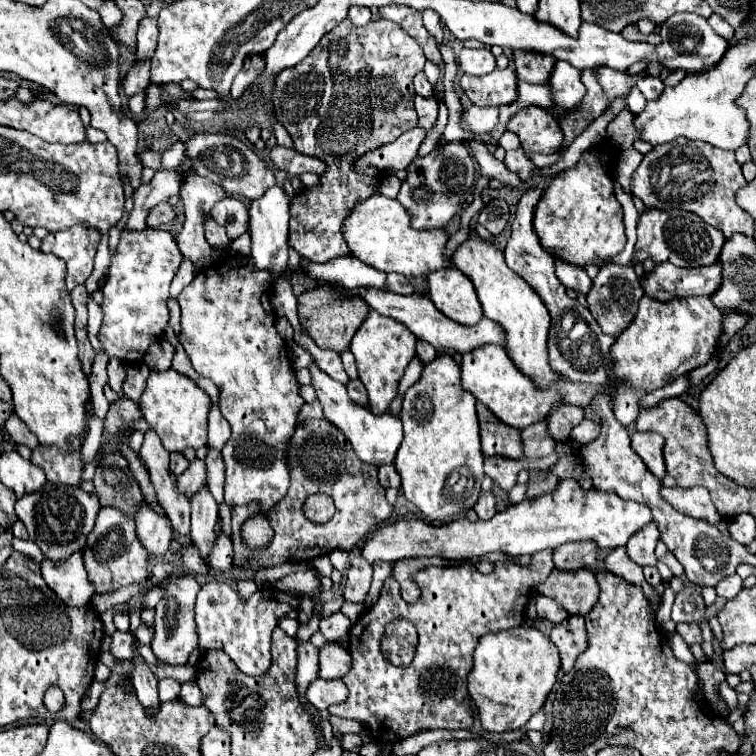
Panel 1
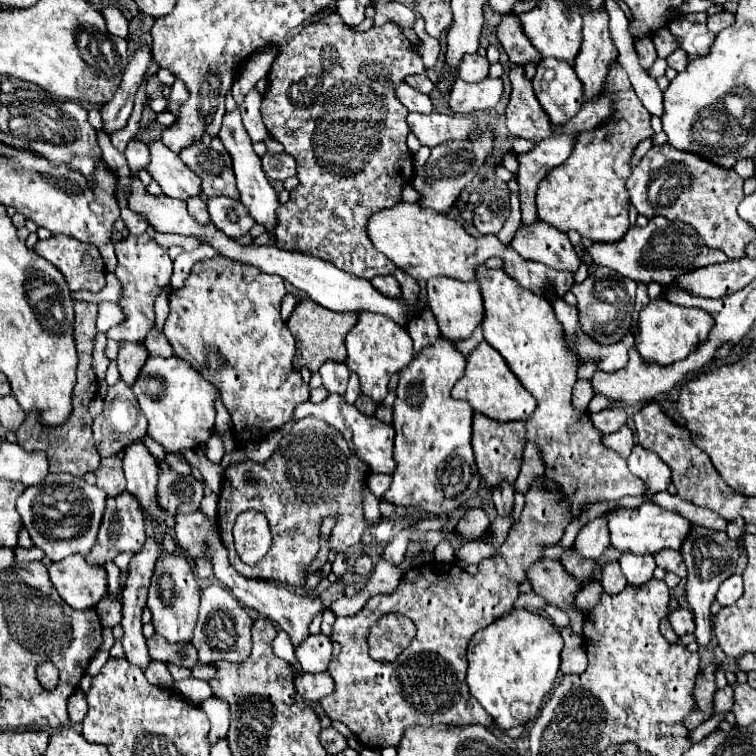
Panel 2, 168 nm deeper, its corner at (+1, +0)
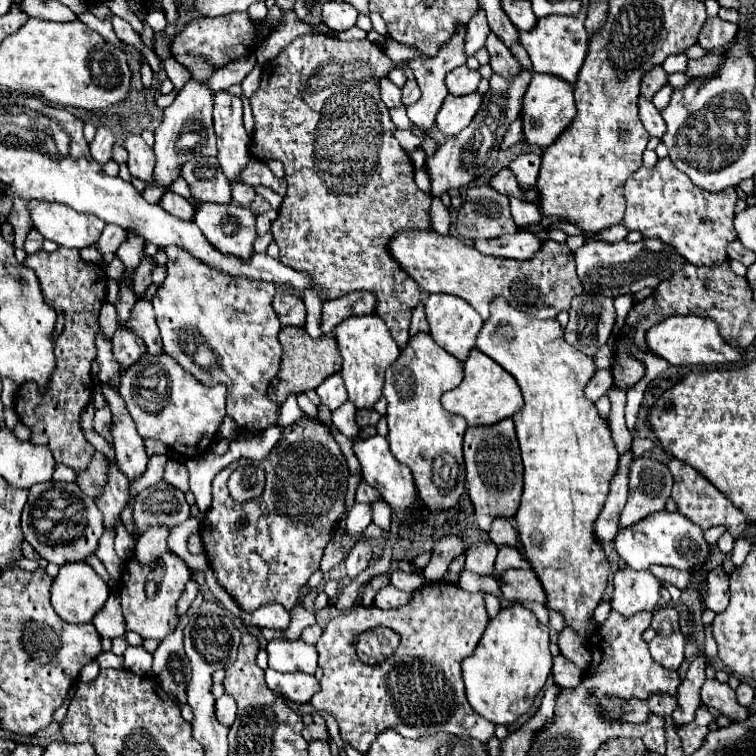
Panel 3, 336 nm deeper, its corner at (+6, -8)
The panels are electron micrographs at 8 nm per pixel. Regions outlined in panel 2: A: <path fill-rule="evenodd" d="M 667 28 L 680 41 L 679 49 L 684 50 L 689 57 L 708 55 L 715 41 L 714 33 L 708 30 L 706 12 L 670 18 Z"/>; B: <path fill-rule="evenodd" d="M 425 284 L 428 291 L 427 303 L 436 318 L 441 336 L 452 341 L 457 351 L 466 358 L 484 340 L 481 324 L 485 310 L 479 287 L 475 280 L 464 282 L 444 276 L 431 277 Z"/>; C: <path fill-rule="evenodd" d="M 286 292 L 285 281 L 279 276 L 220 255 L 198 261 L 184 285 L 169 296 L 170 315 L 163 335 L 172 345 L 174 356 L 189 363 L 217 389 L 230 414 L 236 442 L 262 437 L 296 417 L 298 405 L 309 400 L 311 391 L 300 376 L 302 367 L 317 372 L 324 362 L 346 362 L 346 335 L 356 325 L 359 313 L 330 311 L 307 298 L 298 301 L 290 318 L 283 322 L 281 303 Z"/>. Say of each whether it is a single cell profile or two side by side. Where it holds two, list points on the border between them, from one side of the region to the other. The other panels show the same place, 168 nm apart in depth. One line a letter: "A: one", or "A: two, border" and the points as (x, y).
A: one
B: two, border (480, 325), (467, 338), (452, 341)
C: two, border (285, 322), (284, 324), (294, 340), (295, 352), (292, 363), (299, 370)

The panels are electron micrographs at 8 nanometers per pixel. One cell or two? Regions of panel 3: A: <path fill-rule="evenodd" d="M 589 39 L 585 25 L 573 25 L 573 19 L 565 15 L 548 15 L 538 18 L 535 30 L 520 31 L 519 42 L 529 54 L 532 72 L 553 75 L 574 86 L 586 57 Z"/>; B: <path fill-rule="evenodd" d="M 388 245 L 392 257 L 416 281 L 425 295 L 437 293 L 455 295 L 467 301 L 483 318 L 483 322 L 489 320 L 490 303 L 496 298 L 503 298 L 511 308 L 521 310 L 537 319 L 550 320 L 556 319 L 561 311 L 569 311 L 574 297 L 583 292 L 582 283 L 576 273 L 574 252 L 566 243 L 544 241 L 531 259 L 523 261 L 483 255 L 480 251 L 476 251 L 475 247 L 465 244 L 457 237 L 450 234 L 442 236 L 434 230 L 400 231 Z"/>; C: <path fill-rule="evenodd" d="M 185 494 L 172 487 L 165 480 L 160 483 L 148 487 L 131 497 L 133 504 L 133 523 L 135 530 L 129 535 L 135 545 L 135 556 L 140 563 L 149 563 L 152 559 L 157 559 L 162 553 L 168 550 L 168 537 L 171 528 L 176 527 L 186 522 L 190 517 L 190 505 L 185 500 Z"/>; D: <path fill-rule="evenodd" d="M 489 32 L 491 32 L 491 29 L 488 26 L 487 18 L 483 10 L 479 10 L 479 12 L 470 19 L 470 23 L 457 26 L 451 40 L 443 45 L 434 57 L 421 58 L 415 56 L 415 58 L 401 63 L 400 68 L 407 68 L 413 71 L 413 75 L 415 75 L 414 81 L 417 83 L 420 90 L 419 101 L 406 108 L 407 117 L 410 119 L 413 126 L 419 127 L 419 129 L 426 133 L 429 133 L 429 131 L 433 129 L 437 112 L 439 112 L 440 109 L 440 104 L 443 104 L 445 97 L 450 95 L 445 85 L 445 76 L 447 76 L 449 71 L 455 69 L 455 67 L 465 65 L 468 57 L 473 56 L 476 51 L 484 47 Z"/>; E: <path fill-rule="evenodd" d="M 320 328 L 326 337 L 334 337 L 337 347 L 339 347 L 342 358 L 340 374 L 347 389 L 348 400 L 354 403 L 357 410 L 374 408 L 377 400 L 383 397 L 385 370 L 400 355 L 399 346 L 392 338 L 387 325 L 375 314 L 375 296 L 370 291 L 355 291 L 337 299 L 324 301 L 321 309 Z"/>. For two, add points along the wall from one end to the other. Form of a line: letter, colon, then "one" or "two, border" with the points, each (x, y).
A: one
B: one
C: two, border (170, 528), (165, 523), (153, 523), (136, 542)
D: two, border (466, 25), (463, 52), (467, 57)
E: two, border (374, 314), (368, 313), (347, 317), (334, 327), (332, 335)

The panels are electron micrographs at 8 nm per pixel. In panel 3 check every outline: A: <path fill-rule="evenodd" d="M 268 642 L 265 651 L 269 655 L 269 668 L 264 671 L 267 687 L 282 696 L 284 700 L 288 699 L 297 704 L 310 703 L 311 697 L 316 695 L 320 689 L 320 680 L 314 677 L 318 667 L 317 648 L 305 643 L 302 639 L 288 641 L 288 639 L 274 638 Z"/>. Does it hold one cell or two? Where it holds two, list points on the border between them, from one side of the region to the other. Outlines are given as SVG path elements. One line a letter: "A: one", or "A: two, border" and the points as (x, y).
A: two, border (269, 668), (278, 672), (302, 671), (314, 675)

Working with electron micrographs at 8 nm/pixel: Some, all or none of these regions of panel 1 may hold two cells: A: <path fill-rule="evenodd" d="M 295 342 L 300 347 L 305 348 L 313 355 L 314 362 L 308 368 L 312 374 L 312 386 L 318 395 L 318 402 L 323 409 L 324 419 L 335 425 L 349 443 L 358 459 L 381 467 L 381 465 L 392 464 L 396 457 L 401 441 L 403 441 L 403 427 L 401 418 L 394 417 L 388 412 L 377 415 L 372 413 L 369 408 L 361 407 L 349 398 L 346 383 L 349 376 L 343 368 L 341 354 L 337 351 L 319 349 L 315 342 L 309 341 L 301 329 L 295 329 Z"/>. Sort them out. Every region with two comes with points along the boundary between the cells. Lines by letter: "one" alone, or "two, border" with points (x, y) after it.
A: two, border (315, 361), (331, 377), (345, 384)

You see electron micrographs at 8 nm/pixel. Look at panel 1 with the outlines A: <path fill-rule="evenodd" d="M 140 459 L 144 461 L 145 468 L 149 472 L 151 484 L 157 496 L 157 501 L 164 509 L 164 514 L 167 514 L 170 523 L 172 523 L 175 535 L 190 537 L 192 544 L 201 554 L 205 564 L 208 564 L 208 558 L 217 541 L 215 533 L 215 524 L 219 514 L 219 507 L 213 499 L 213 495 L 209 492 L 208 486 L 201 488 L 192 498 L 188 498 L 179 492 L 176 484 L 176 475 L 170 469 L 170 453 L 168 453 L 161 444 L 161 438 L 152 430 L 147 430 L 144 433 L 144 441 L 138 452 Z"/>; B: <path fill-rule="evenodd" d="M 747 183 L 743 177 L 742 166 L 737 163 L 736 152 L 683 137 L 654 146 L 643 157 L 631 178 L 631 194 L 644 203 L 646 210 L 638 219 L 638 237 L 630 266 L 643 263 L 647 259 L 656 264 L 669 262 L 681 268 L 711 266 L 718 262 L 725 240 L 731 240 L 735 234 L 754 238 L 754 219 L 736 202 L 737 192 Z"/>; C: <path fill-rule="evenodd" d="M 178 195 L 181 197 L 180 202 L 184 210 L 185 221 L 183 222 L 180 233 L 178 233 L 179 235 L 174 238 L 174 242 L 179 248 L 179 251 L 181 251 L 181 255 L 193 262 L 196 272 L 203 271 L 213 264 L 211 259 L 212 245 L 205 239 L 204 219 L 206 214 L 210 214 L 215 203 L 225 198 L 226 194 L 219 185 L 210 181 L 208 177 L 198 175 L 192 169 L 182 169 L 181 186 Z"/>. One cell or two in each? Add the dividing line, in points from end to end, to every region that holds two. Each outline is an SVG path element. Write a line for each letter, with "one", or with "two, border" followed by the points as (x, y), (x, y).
A: two, border (190, 498), (189, 517), (188, 536)
B: two, border (646, 209), (689, 210), (704, 222), (715, 226), (725, 239)
C: one

